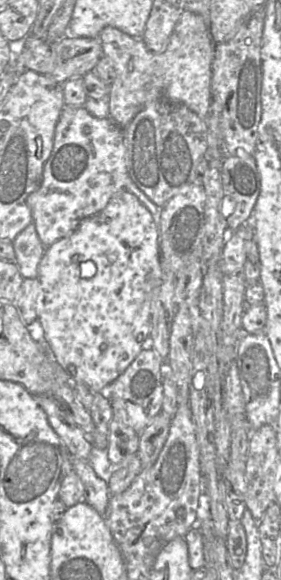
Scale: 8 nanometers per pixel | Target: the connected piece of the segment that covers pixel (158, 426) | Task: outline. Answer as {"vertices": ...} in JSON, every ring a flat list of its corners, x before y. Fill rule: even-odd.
{"vertices":[[161,411,139,433,139,447,136,454,142,469,150,468,157,460,167,439,171,420,171,416]]}

